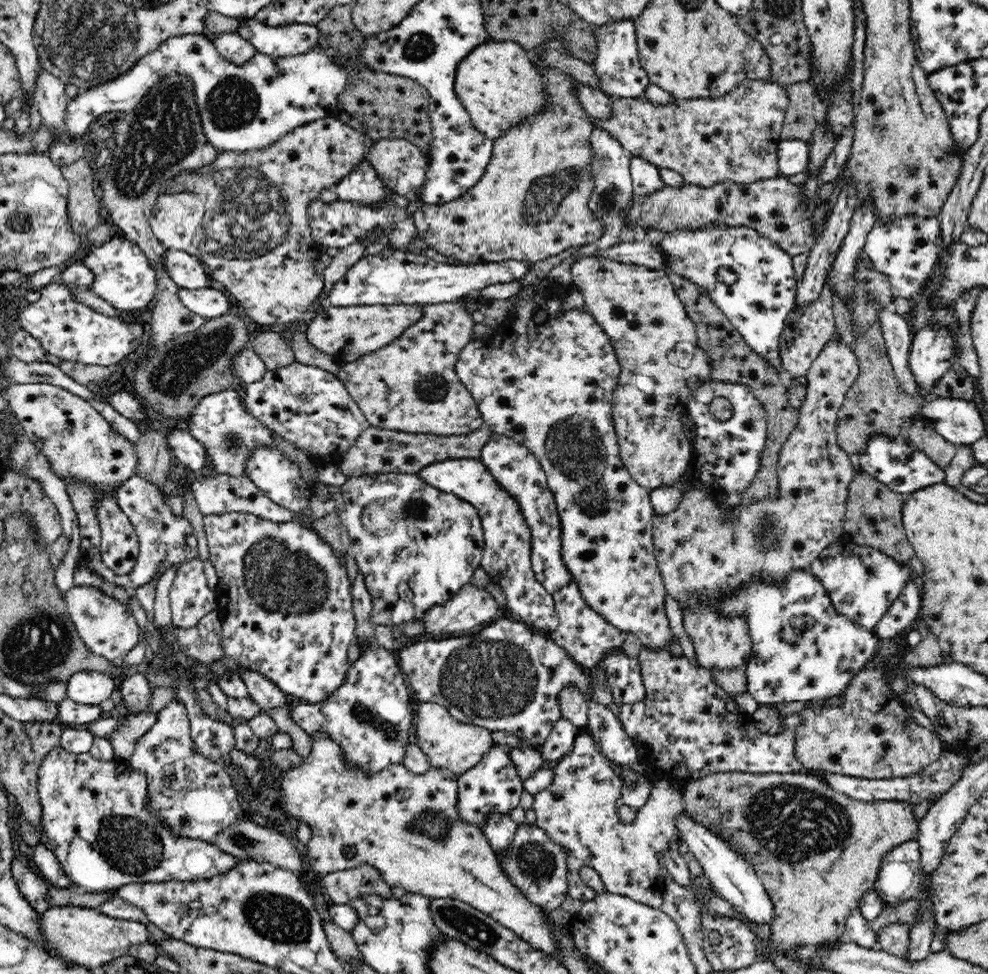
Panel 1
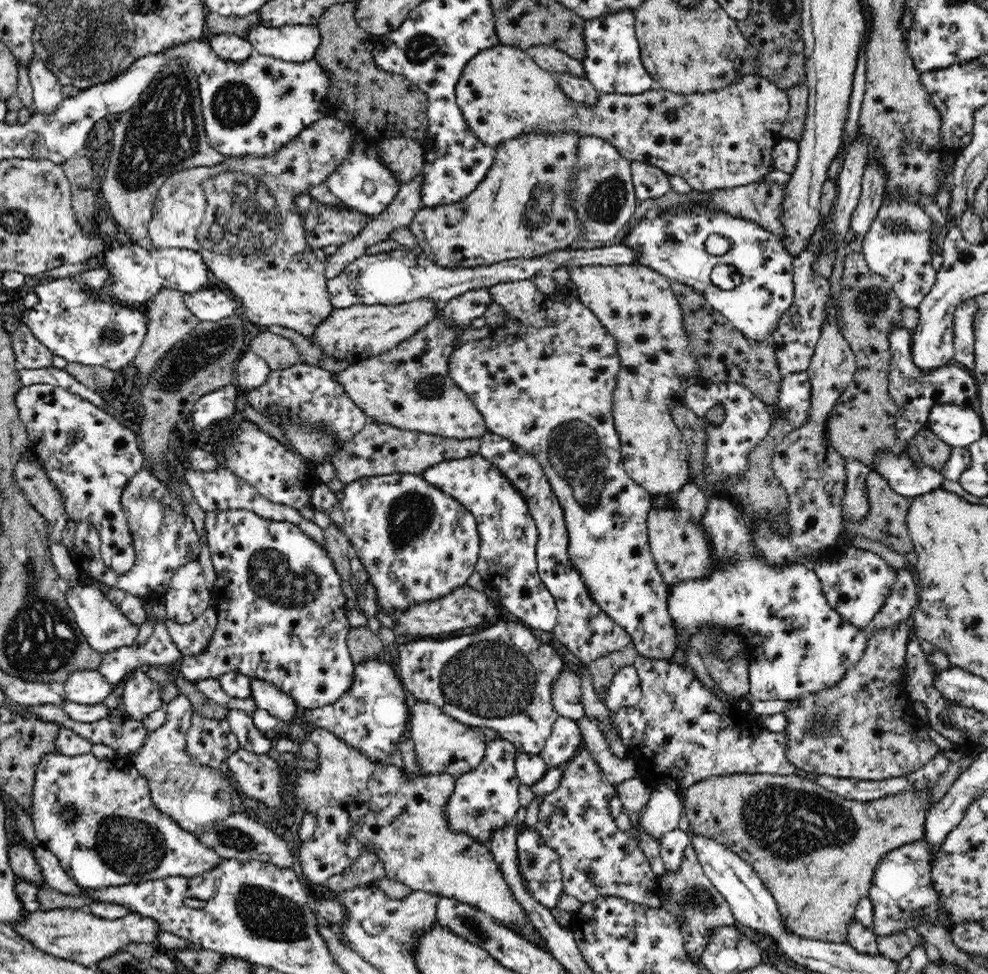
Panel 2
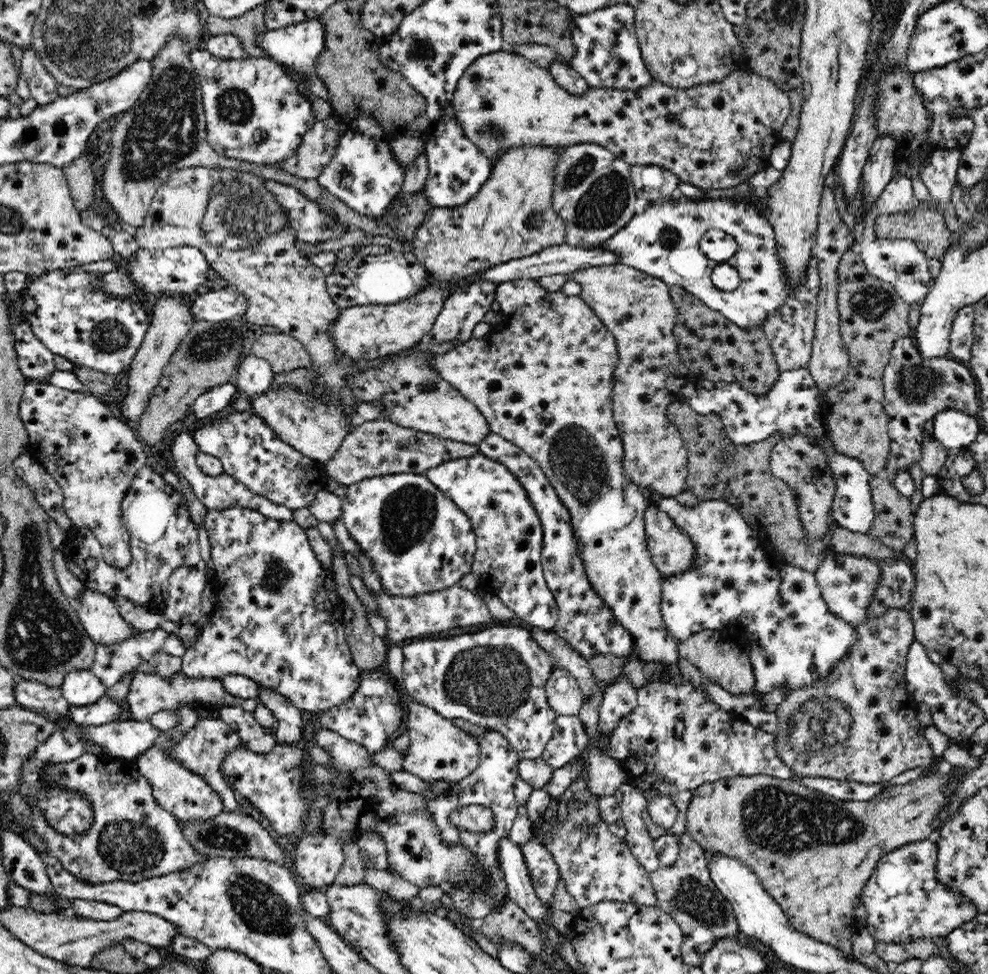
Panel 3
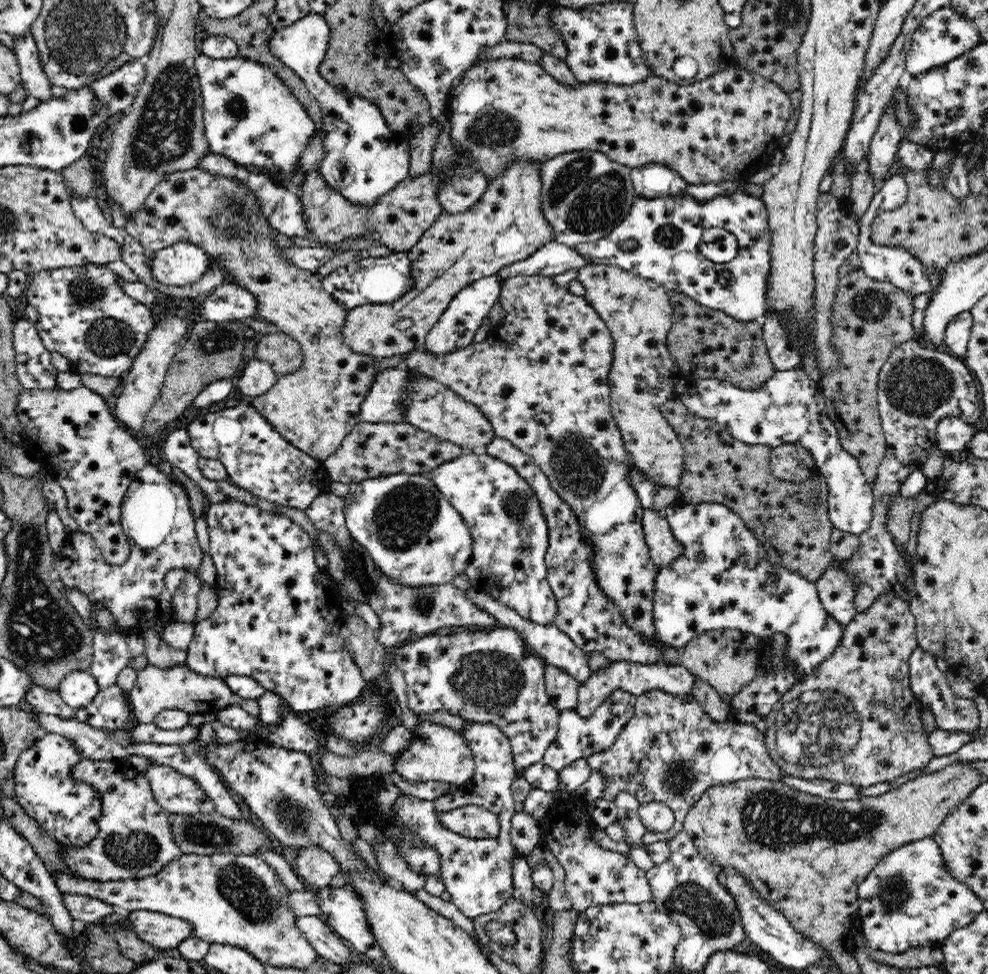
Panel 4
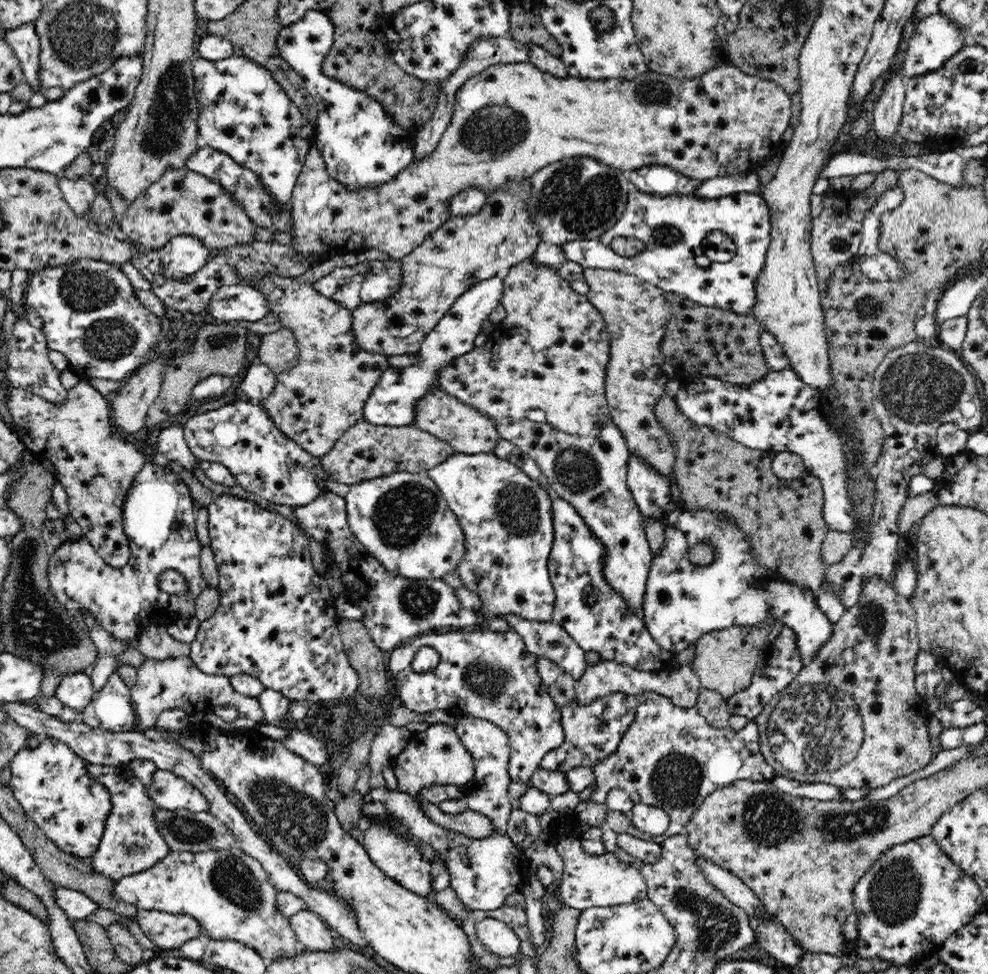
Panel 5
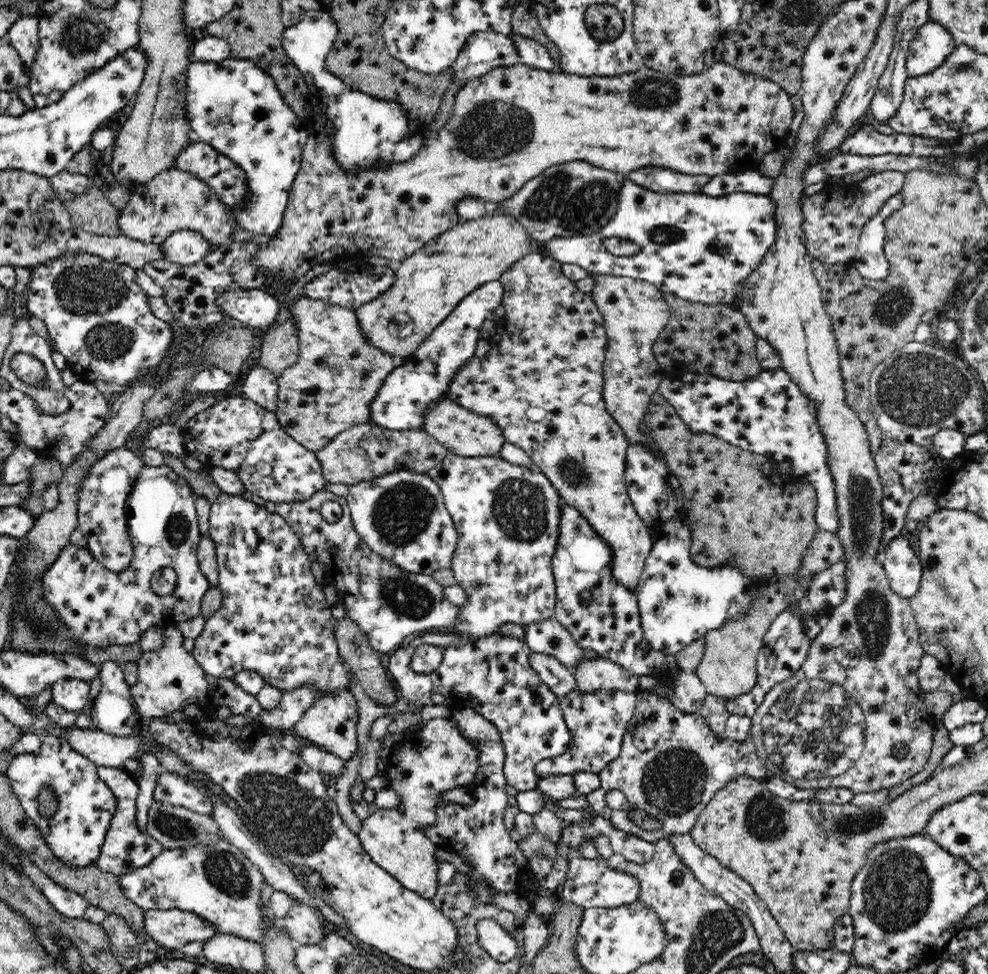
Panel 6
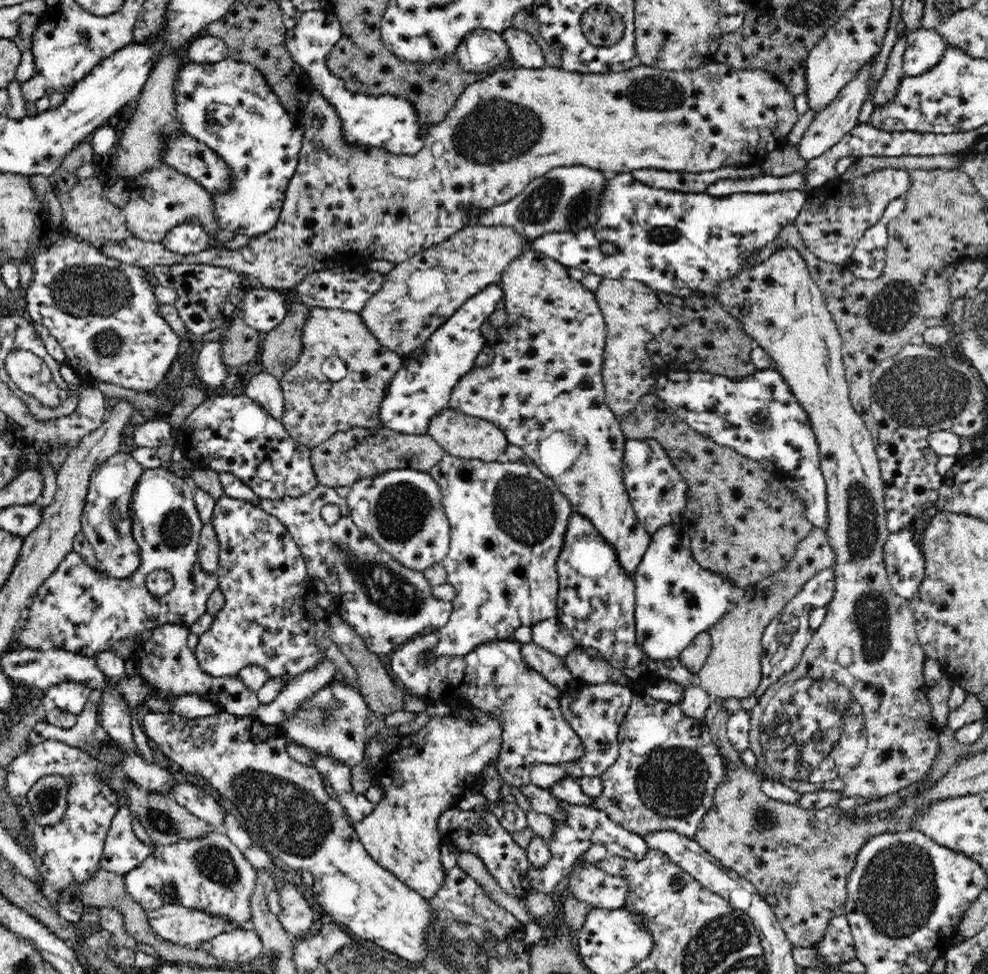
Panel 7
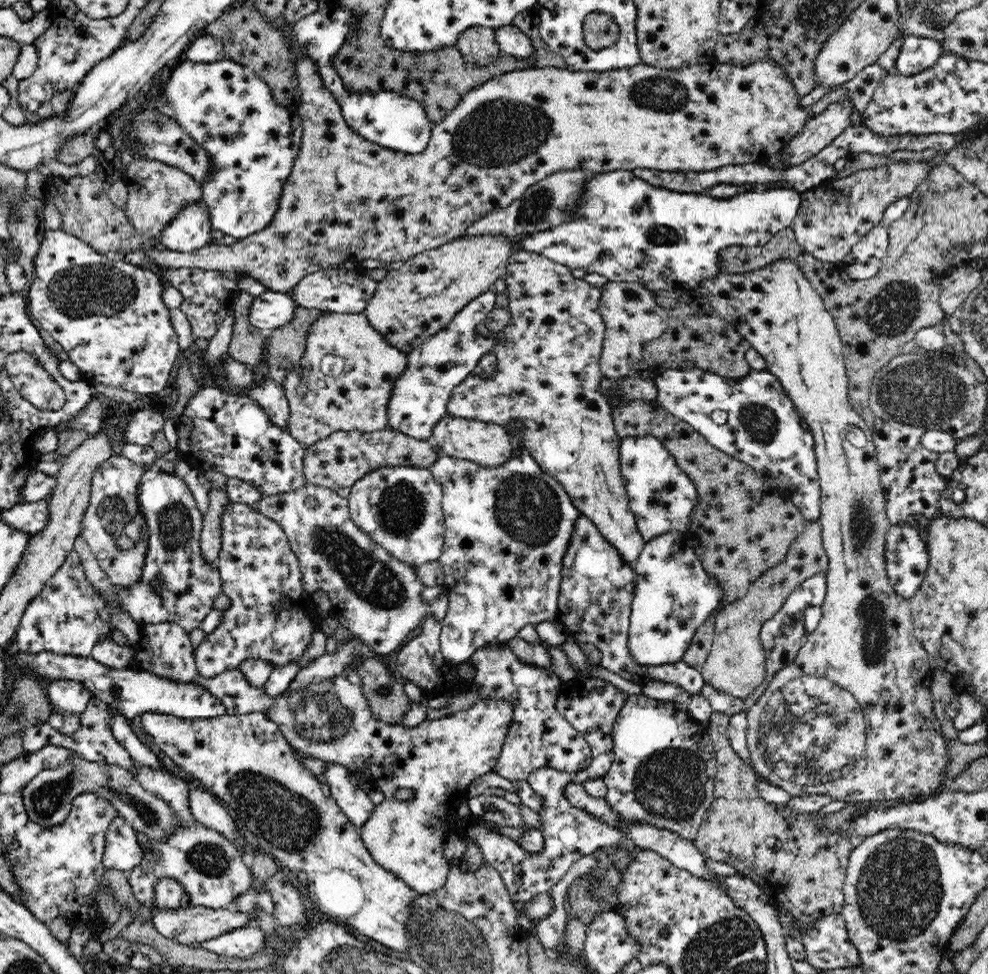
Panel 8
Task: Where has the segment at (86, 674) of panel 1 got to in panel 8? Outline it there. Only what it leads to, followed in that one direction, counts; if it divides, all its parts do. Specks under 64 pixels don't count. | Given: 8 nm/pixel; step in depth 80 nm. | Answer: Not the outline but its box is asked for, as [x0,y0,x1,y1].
[45,679,91,713]

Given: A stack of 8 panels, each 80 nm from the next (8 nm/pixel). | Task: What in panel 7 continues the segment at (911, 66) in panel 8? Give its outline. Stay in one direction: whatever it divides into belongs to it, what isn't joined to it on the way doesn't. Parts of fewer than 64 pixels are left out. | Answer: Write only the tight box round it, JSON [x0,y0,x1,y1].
[902,27,949,77]

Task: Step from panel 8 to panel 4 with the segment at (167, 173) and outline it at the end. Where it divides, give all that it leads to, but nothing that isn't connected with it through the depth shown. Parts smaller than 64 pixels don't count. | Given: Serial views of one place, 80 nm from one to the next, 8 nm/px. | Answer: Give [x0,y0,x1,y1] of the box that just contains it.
[125,168,378,460]

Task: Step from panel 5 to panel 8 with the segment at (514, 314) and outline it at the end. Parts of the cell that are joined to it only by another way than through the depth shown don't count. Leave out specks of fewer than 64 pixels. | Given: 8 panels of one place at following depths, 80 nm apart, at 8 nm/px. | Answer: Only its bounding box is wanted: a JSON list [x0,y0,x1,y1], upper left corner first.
[446,249,646,564]

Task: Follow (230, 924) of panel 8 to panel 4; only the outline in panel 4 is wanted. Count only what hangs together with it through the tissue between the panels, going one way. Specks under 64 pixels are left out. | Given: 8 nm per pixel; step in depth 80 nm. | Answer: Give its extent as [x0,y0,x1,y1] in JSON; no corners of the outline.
[125,910,194,949]

